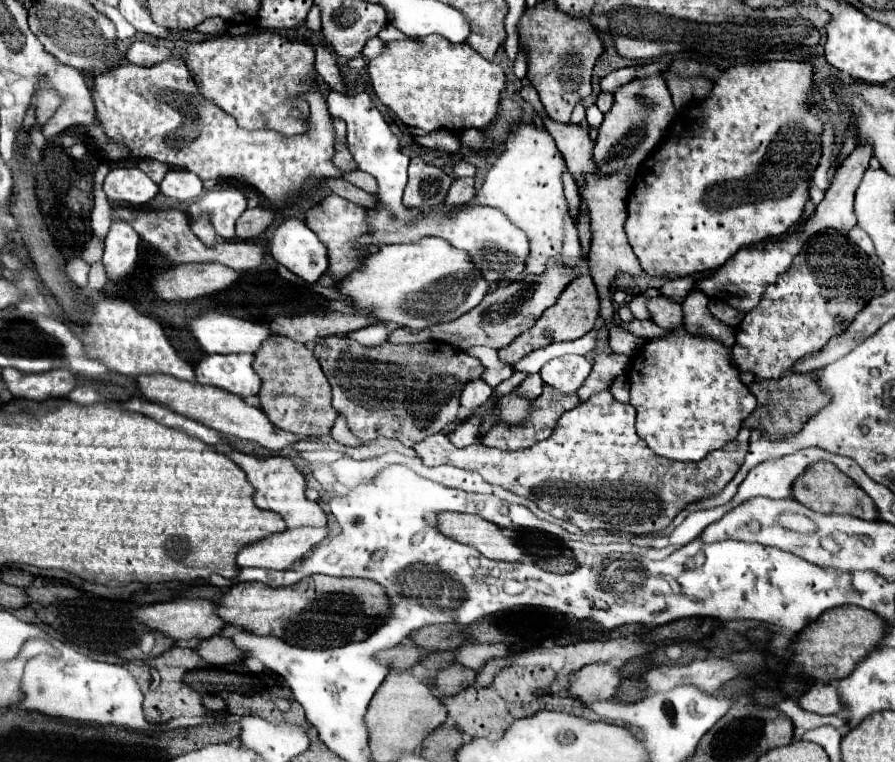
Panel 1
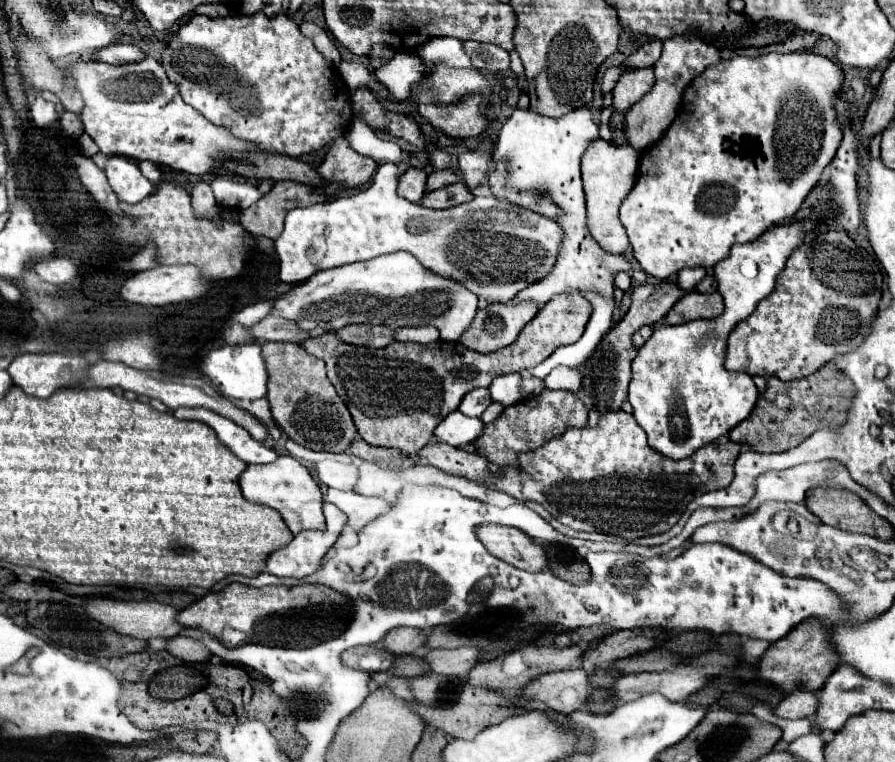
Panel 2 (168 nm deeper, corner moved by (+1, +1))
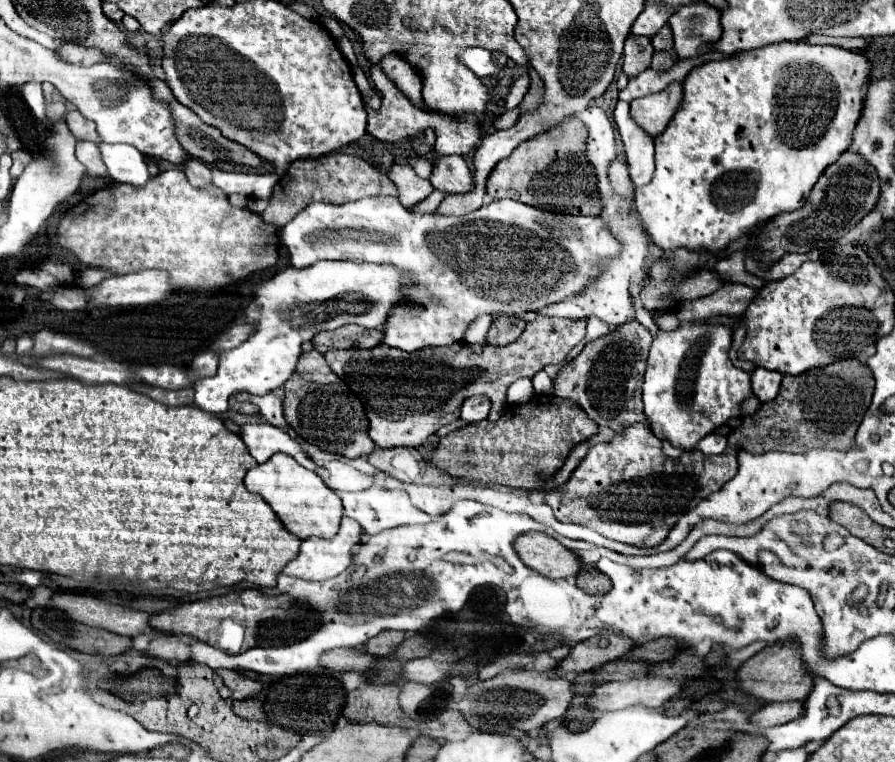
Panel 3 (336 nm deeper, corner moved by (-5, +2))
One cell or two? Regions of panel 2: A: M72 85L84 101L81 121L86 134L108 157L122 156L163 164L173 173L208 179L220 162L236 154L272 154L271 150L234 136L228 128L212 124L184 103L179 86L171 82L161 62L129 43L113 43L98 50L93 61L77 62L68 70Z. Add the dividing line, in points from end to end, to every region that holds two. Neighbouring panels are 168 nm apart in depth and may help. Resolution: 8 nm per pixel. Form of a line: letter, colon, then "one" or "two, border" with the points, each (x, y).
A: two, border (147, 55), (139, 61), (123, 64), (93, 61)

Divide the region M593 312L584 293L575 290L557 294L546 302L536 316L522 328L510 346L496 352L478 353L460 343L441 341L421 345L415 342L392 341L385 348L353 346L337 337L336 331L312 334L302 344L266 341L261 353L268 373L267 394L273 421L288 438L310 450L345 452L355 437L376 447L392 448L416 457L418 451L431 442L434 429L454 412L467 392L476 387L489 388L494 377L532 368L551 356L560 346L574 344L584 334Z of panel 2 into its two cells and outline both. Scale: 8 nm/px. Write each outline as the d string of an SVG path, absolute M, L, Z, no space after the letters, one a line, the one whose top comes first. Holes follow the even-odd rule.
M581 291L557 294L540 307L515 342L491 353L478 353L441 339L428 345L392 341L385 348L373 349L350 345L340 340L336 331L312 334L301 346L324 362L327 376L346 403L361 440L416 457L431 442L438 424L460 406L467 392L476 387L489 388L494 377L520 373L540 364L556 348L574 344L584 334L592 312L592 304Z
M266 341L261 353L268 373L267 394L273 421L288 438L310 450L345 452L357 437L356 425L346 403L330 382L325 364L308 354L301 344Z

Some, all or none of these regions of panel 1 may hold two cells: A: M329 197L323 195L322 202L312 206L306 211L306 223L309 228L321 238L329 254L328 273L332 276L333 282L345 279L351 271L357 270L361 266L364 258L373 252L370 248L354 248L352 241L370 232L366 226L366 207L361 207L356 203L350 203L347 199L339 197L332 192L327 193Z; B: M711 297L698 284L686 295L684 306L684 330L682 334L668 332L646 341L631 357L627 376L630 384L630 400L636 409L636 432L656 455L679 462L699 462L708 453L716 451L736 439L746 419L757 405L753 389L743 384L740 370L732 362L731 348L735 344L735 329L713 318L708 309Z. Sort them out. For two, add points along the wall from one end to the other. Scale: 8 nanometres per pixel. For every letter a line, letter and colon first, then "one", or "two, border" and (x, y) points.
A: one
B: two, border (685, 331), (705, 337), (717, 338), (730, 348)

